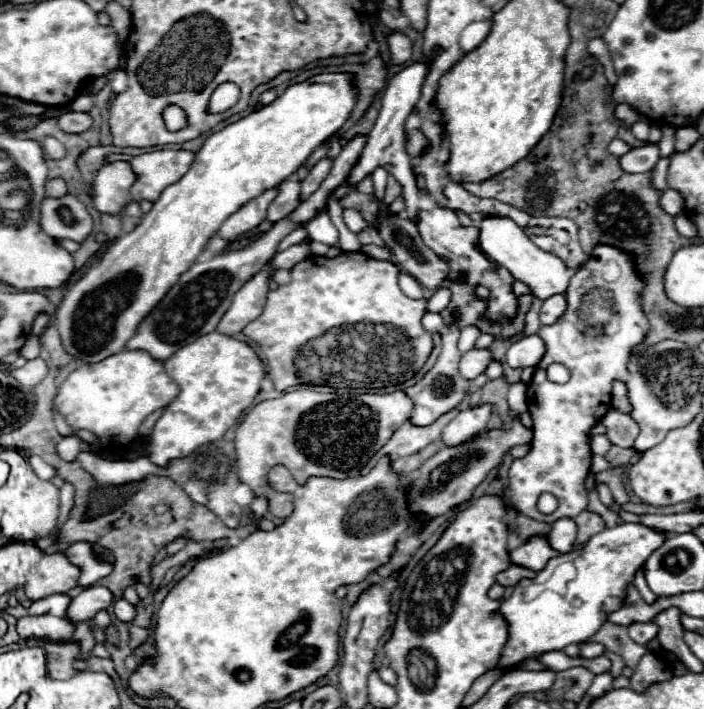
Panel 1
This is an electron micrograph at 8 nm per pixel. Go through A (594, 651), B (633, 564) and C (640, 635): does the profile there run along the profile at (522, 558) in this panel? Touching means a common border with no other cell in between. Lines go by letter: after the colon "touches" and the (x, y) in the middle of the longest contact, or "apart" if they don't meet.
A: apart
B: touches (547, 563)
C: apart

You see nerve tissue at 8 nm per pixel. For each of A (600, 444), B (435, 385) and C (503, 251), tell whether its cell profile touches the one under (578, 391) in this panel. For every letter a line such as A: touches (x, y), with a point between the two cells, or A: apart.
A: touches (590, 446)
B: apart
C: touches (568, 285)

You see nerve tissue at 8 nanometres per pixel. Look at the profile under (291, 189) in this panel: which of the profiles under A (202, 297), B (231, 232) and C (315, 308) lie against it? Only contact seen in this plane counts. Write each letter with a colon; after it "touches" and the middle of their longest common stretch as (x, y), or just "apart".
A: touches (286, 215)
B: touches (270, 204)
C: apart

